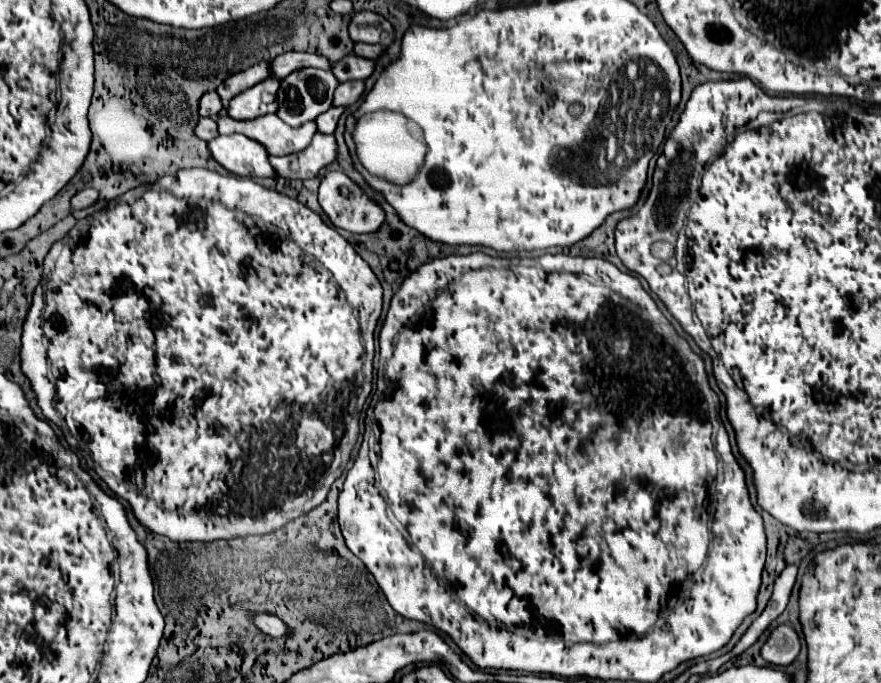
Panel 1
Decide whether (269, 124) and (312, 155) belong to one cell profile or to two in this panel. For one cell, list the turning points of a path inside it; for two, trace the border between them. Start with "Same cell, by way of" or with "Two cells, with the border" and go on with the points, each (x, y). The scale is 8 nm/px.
Two cells, with the border (270, 155), (288, 156), (289, 154), (300, 152), (311, 143), (312, 137), (317, 132)

